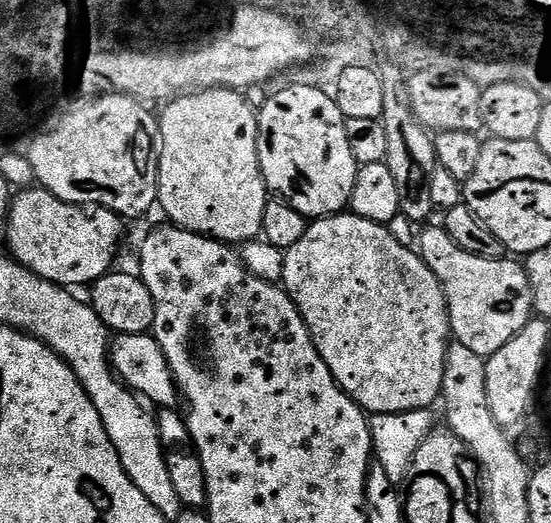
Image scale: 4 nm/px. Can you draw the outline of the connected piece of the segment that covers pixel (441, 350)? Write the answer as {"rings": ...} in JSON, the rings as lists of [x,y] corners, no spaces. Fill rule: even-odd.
{"rings":[[[336,214],[325,216],[308,223],[305,230],[305,238],[297,242],[297,246],[286,249],[283,258],[283,278],[281,281],[283,291],[289,294],[289,298],[297,306],[309,334],[315,339],[317,350],[329,366],[333,378],[343,388],[343,393],[349,399],[354,400],[364,412],[374,414],[397,414],[398,412],[412,412],[422,408],[430,409],[431,403],[438,401],[443,394],[443,379],[445,378],[445,366],[447,362],[447,349],[451,335],[451,318],[447,313],[447,299],[443,288],[439,285],[439,279],[433,274],[433,270],[423,261],[418,251],[401,246],[397,238],[393,238],[390,227],[382,224],[374,224],[365,218],[354,214]]]}

